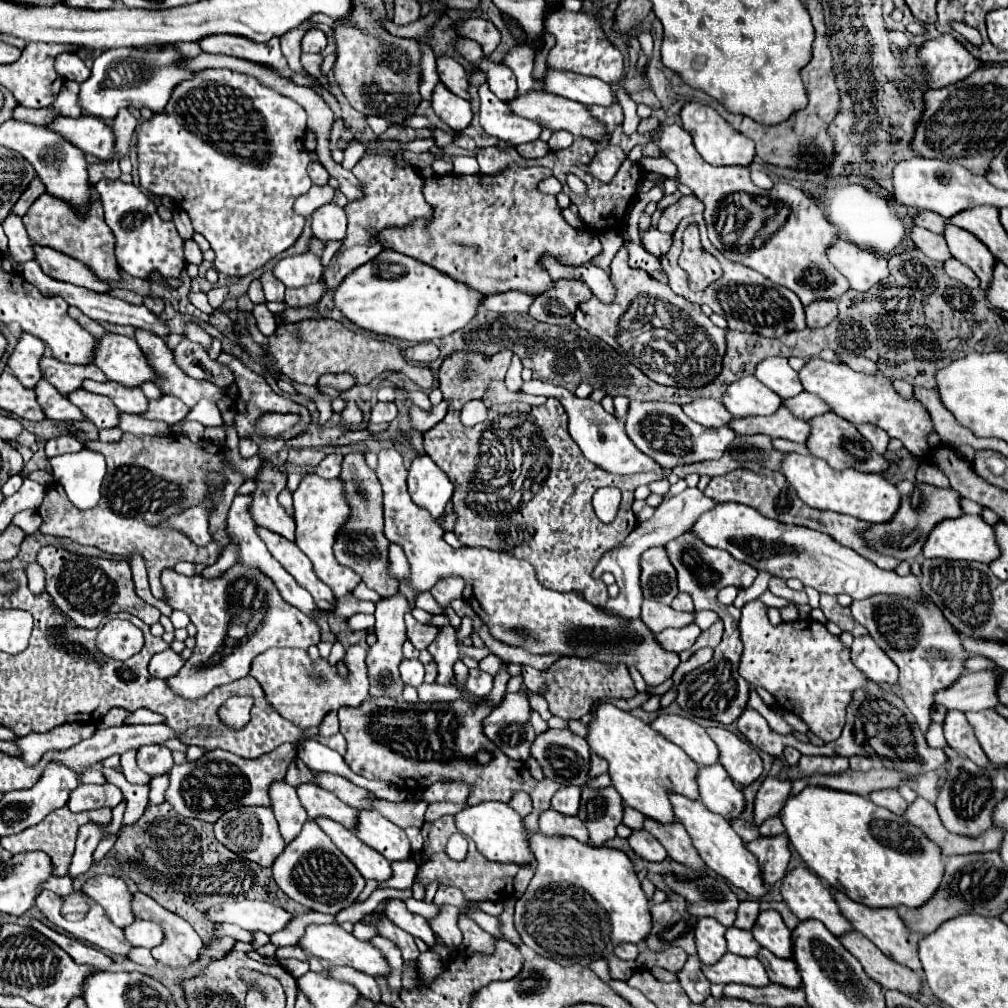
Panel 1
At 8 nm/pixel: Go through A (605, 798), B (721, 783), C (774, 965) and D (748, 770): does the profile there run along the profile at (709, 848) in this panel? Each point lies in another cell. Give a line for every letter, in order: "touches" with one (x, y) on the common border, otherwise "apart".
A: apart
B: touches (712, 811)
C: apart
D: apart

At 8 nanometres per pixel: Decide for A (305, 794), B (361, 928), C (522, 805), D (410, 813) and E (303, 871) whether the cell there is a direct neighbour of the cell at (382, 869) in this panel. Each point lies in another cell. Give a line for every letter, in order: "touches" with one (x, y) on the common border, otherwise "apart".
A: touches (335, 821)
B: apart
C: apart
D: apart
E: touches (340, 850)

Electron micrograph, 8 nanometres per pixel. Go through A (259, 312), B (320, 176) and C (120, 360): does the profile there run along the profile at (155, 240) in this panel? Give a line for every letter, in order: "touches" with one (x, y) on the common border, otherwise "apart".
A: apart
B: apart
C: apart

